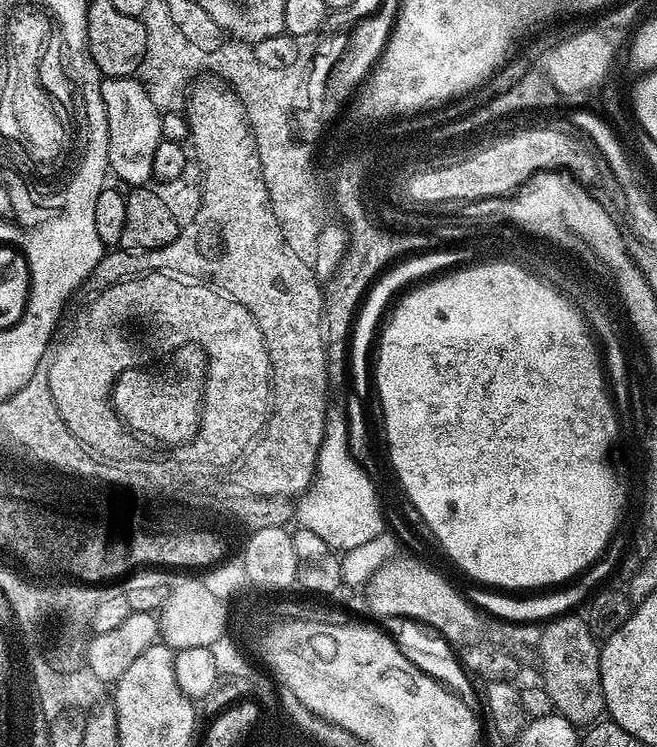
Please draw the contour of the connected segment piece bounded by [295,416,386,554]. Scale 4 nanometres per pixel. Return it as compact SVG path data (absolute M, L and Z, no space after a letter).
M348 417L340 420L332 420L332 424L324 423L324 437L317 451L316 475L312 477L312 484L299 497L295 505L295 519L299 527L311 530L318 534L326 546L330 546L337 553L343 554L354 550L354 546L363 546L370 542L370 538L378 538L380 532L385 531L384 516L380 513L380 500L376 497L376 488L372 485L369 469L363 468L352 456L352 448L349 445L344 448L344 431L348 429Z

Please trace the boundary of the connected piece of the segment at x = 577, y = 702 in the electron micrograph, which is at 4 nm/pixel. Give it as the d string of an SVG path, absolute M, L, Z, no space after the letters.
M565 614L549 621L551 627L545 632L543 645L545 675L553 709L571 724L591 726L606 712L600 685L601 645L588 628L587 619L576 615L580 614Z

